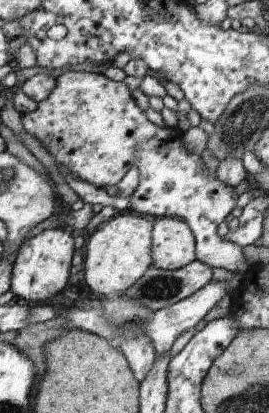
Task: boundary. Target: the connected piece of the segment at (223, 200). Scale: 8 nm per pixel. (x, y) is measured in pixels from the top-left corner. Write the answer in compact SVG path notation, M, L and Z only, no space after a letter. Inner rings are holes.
M66 72L62 74L58 79L56 79L56 87L54 91L51 92L51 96L48 96L48 99L42 100L38 103L38 109L34 110L34 112L28 112L22 115L22 128L26 131L26 133L30 134L30 136L34 137L34 139L38 139L40 143L47 148L47 152L52 155L52 158L56 161L58 167L62 166L65 168L70 175L81 179L82 181L88 182L89 184L96 185L96 188L104 188L106 186L117 185L122 178L124 178L124 174L128 172L133 167L138 168L140 171L140 184L138 184L138 188L132 196L130 196L131 210L140 214L149 214L153 217L177 217L184 218L185 222L189 224L190 228L192 228L192 232L197 236L197 260L199 262L205 263L208 267L221 267L229 270L230 272L240 272L241 274L245 274L248 270L251 270L252 267L246 264L246 260L244 260L244 254L242 252L242 247L240 247L236 243L229 242L229 240L220 240L220 236L216 234L216 228L218 228L218 224L234 210L234 206L236 206L236 196L232 198L232 188L228 188L229 184L222 183L220 179L217 178L217 174L214 176L210 176L208 169L206 168L205 163L203 162L201 157L198 157L186 146L184 146L184 142L182 142L183 133L178 128L170 128L170 127L158 127L155 126L144 114L142 114L142 110L136 106L136 102L134 102L134 98L132 98L132 94L130 94L130 90L126 88L126 84L123 82L113 82L109 80L103 74L94 74L94 72Z

